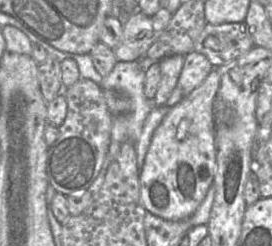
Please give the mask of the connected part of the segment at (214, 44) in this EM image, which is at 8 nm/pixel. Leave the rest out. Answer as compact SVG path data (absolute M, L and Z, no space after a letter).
M245 21L219 25L206 23L193 51L203 54L214 68L219 68L242 57L253 47Z

